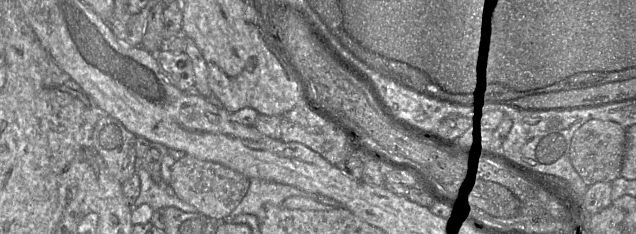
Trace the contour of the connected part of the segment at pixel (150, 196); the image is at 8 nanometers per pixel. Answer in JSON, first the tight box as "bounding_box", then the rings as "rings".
{"bounding_box":[132,168,196,212],"rings":[[[144,168],[138,170],[136,174],[140,177],[140,194],[134,204],[132,204],[132,209],[146,204],[153,211],[161,208],[176,207],[183,212],[196,212],[193,206],[179,199],[169,185],[155,182]]]}

